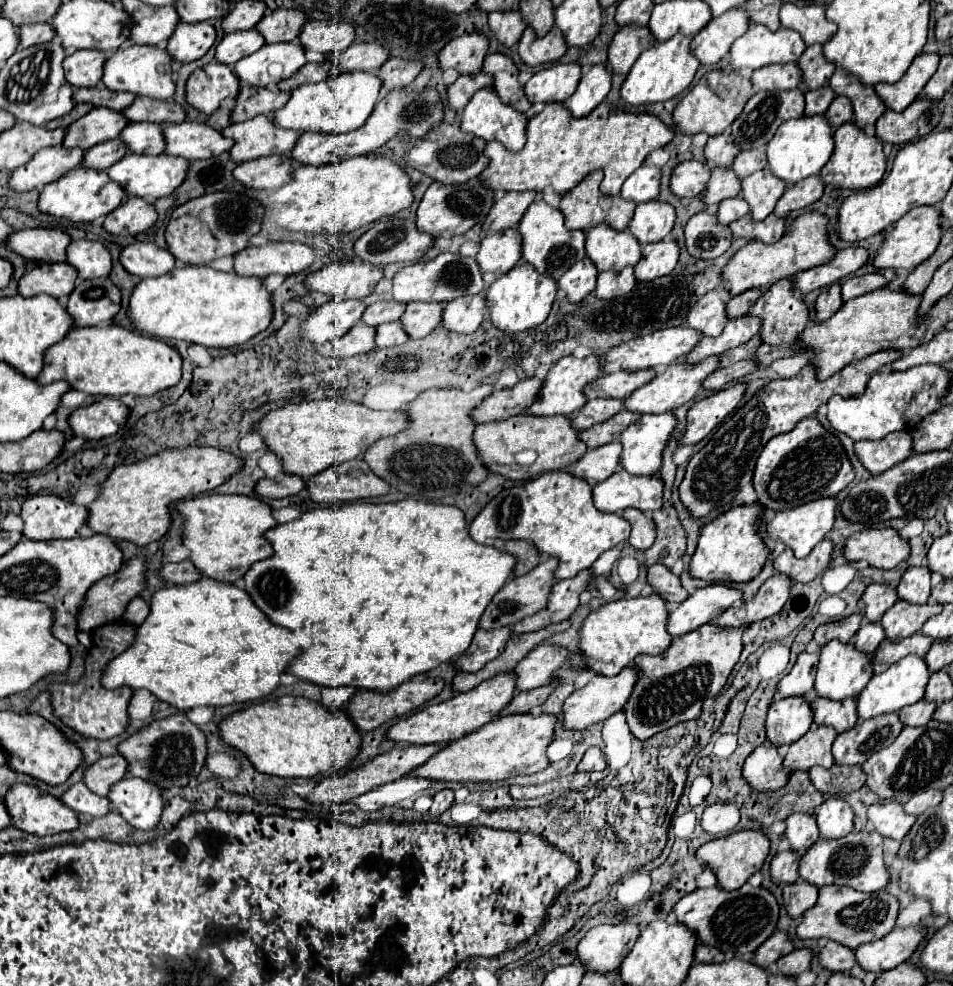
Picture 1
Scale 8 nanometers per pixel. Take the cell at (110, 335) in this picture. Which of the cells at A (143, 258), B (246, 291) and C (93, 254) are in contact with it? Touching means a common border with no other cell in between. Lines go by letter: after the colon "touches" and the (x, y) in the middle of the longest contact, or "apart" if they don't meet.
A: apart
B: touches (150, 335)
C: apart

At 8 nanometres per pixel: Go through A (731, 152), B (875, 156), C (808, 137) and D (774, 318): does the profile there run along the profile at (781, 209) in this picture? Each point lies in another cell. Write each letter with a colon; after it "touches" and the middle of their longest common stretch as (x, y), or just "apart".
A: apart
B: touches (822, 180)
C: touches (803, 179)
D: apart

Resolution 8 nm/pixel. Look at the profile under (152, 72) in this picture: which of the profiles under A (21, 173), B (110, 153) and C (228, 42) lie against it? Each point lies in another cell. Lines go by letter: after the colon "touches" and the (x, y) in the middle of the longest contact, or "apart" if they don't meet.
A: apart
B: apart
C: apart

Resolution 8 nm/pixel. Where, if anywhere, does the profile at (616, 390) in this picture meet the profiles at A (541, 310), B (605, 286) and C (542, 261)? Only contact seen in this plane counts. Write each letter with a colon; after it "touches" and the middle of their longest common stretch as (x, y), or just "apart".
A: apart
B: apart
C: apart

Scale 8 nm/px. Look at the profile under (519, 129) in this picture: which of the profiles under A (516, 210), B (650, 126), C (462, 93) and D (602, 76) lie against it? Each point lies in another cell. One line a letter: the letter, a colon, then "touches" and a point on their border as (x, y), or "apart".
A: apart
B: touches (509, 149)
C: touches (474, 94)
D: apart

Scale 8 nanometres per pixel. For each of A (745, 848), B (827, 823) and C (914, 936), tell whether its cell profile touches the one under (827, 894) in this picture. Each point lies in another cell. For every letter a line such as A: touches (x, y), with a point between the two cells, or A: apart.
A: apart
B: apart
C: touches (876, 939)

